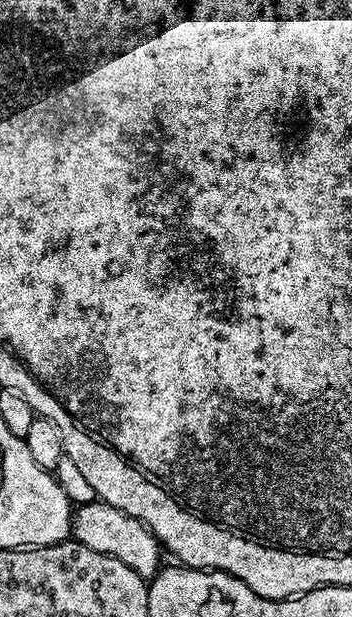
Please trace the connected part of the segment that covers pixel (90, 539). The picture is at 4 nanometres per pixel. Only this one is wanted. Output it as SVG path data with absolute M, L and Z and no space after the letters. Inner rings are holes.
M96 499L78 506L71 518L71 532L74 540L80 541L85 547L121 559L121 563L133 567L137 575L145 579L154 577L161 568L159 540L137 519L133 519L133 515L125 515L109 503Z

